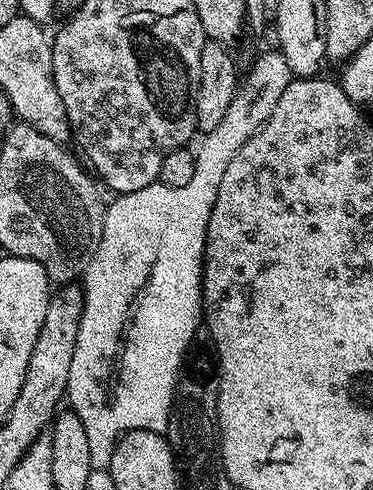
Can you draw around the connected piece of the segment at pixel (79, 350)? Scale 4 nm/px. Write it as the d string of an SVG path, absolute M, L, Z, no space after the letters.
M280 50L265 52L258 58L250 72L249 77L244 77L243 83L238 87L235 98L231 98L231 106L227 110L227 115L215 130L211 130L200 137L201 145L195 148L195 174L192 175L191 182L184 187L174 187L160 182L154 182L143 186L143 190L134 192L123 192L112 197L108 201L103 218L103 234L99 242L99 250L91 258L91 262L85 267L83 273L83 287L85 290L85 305L83 306L83 322L79 322L79 338L75 342L75 354L71 361L71 378L67 378L67 404L83 422L83 430L87 430L87 442L91 449L91 466L94 470L108 469L111 462L111 454L117 441L131 430L151 430L152 432L164 433L169 427L169 415L173 409L173 391L177 385L177 376L181 373L181 365L185 362L185 357L194 343L195 337L203 324L203 305L201 302L201 274L203 271L203 261L205 259L205 231L209 225L209 216L215 206L215 198L219 194L219 182L223 182L223 173L231 163L231 158L239 154L239 150L254 136L257 131L265 125L267 118L275 110L275 102L283 98L283 90L287 90L289 83L294 80L291 66L287 64L287 58L283 58Z

